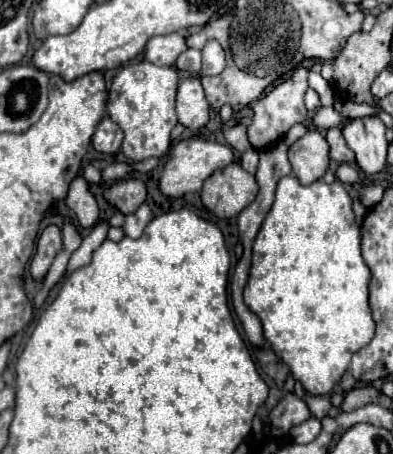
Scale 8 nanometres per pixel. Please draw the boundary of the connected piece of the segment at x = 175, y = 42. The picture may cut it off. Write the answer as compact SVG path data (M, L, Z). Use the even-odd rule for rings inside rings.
M174 32L168 36L154 36L146 44L146 60L158 66L174 66L178 56L186 50L186 32Z

